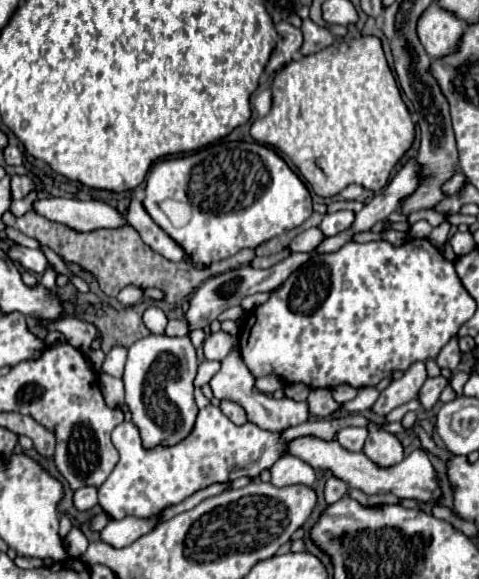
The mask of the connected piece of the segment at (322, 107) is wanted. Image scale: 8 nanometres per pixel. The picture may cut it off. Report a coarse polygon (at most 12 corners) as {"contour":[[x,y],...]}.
{"contour":[[378,37],[284,65],[250,135],[380,191],[414,123]]}

